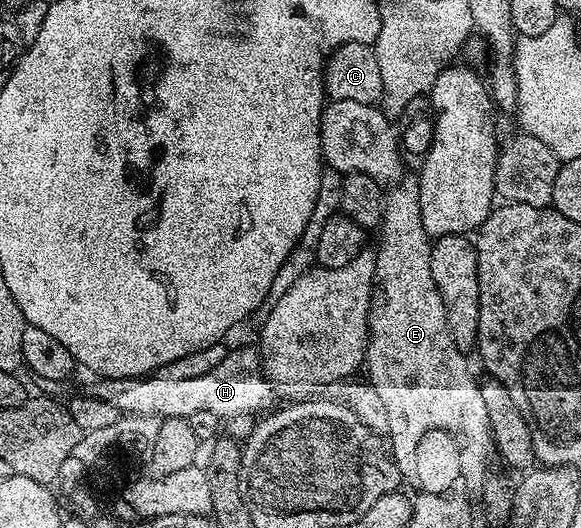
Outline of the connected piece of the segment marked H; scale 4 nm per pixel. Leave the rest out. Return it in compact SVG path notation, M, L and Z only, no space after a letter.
M231 348L226 358L216 363L216 367L208 371L208 375L196 375L193 379L168 379L165 375L147 375L124 379L107 377L95 382L95 385L88 389L89 396L104 399L104 403L116 407L119 414L159 419L188 419L199 411L209 411L220 419L242 417L245 413L254 413L257 409L264 408L273 399L275 389L263 370L262 358L257 348Z

